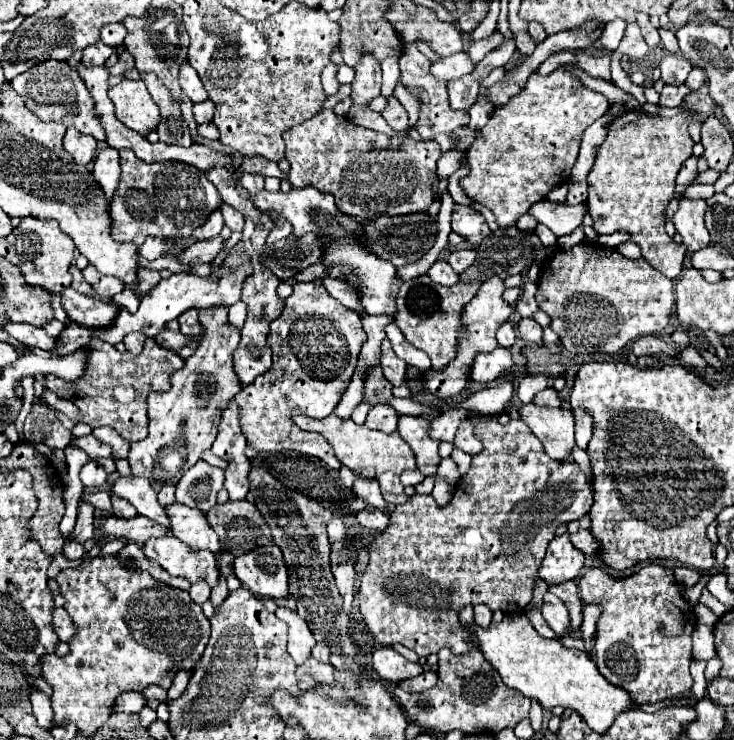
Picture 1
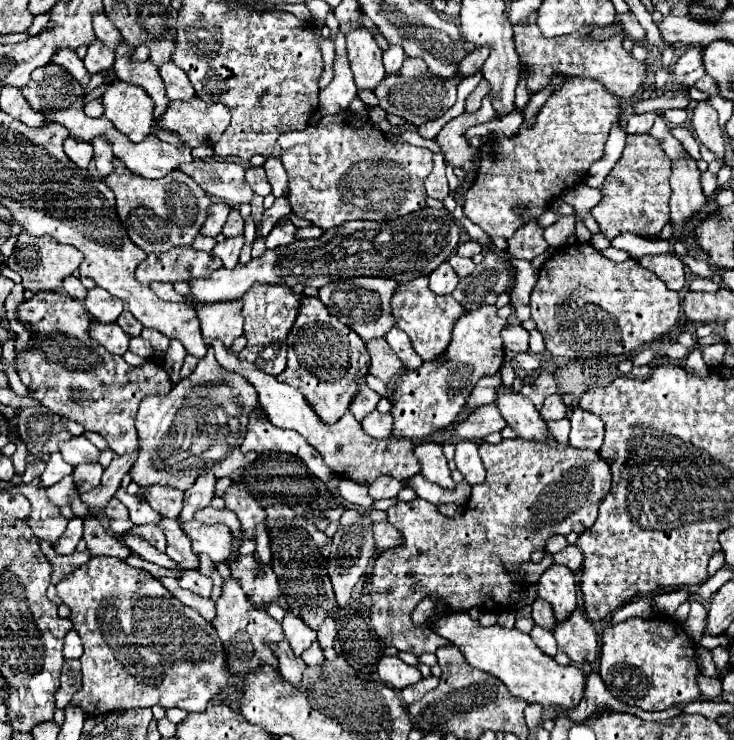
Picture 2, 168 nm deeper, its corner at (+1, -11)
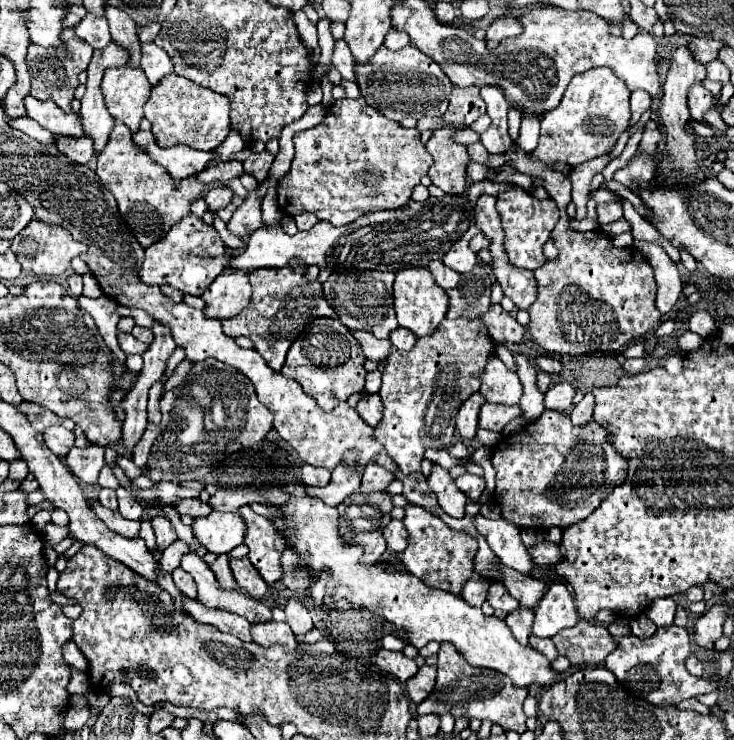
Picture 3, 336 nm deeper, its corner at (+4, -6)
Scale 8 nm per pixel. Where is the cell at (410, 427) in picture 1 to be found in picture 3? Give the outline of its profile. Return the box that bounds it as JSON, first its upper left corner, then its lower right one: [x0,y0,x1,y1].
[427,464,465,518]

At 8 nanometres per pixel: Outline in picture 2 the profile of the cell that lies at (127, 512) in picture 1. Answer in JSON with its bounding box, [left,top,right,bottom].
[104,497,128,519]

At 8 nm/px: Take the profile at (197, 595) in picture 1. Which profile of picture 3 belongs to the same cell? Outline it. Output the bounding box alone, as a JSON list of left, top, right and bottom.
[171,568,197,598]

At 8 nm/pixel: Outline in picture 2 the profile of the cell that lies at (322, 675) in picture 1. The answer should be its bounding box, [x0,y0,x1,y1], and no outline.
[272,639,304,683]

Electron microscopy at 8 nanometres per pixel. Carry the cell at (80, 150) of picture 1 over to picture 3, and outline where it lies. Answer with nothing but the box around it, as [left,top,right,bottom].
[57,136,93,164]

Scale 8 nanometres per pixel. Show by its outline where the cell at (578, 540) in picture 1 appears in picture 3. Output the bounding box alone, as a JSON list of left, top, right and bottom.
[529,542,561,566]

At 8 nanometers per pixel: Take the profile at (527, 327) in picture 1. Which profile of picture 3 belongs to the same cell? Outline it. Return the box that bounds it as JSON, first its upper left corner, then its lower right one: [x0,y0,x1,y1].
[481,304,525,344]

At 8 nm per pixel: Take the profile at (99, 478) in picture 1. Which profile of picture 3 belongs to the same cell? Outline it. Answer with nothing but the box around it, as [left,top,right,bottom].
[65,444,105,484]

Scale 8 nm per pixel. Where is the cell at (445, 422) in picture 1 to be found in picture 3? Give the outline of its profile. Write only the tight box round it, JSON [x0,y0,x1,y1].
[479,402,521,432]

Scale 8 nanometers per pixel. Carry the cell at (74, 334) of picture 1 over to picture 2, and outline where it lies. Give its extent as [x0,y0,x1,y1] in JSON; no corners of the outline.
[14,291,172,455]

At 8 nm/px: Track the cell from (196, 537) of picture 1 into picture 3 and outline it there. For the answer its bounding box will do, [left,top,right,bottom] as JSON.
[193,512,245,554]

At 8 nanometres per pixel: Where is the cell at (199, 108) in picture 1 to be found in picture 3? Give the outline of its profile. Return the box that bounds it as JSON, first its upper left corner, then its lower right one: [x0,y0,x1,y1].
[145,74,229,150]

